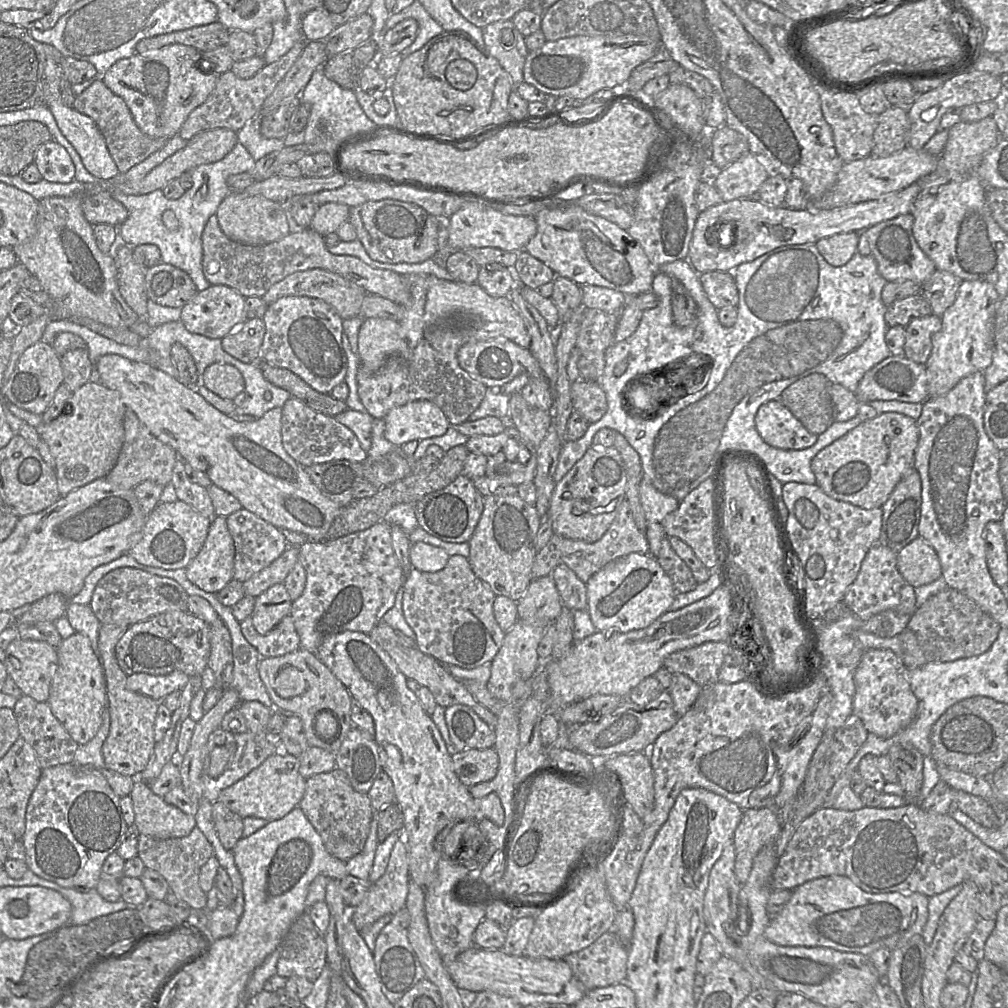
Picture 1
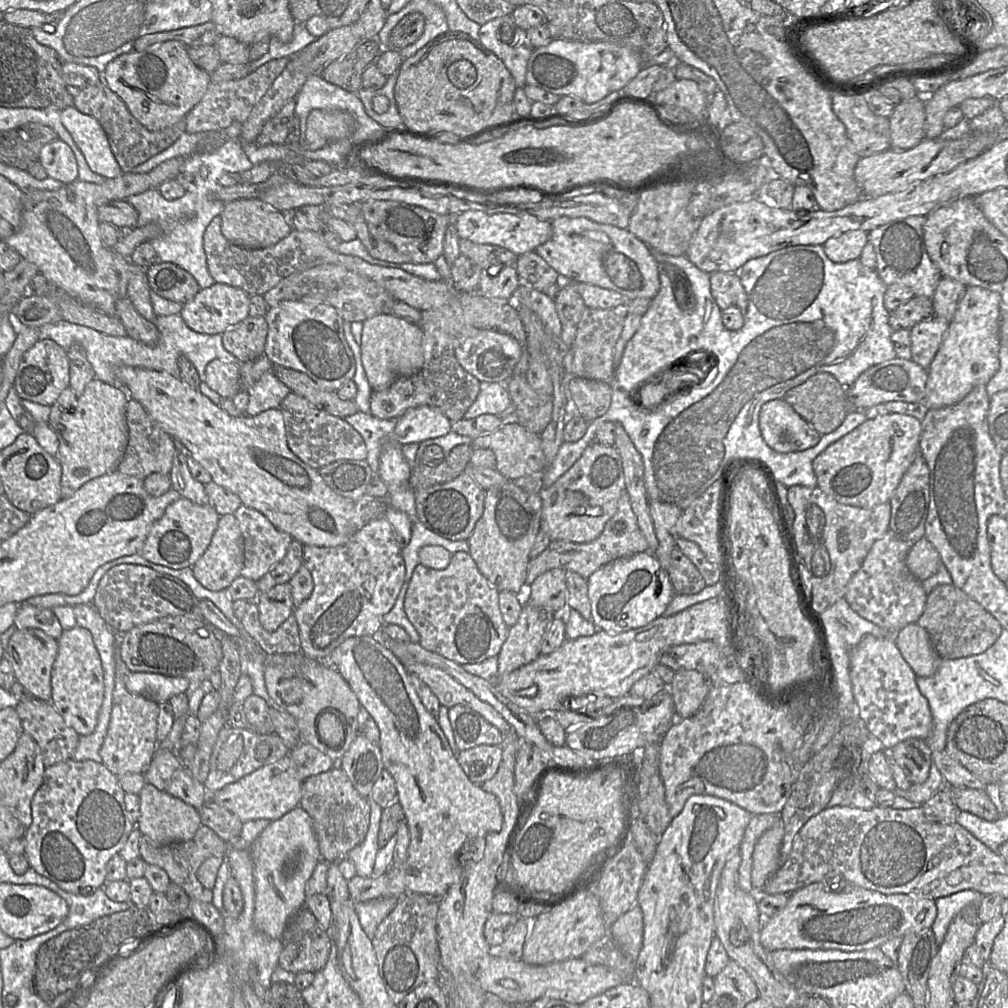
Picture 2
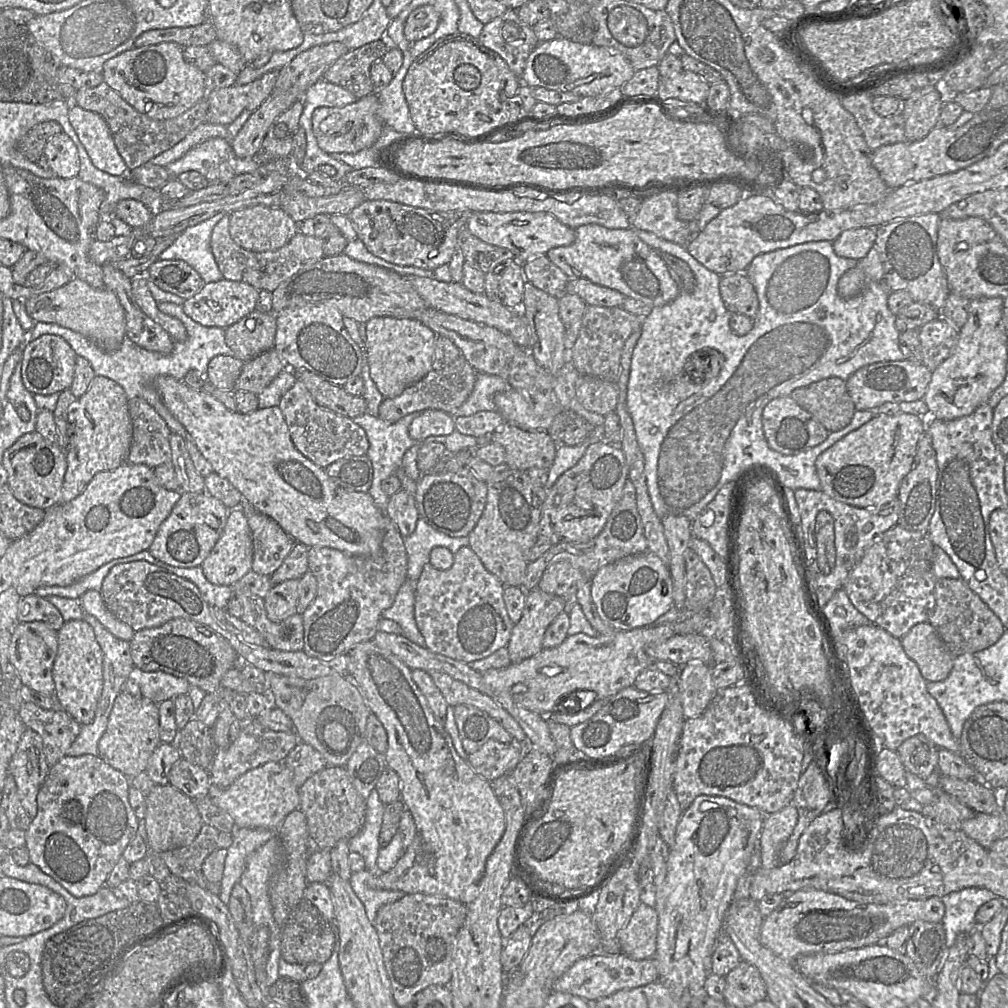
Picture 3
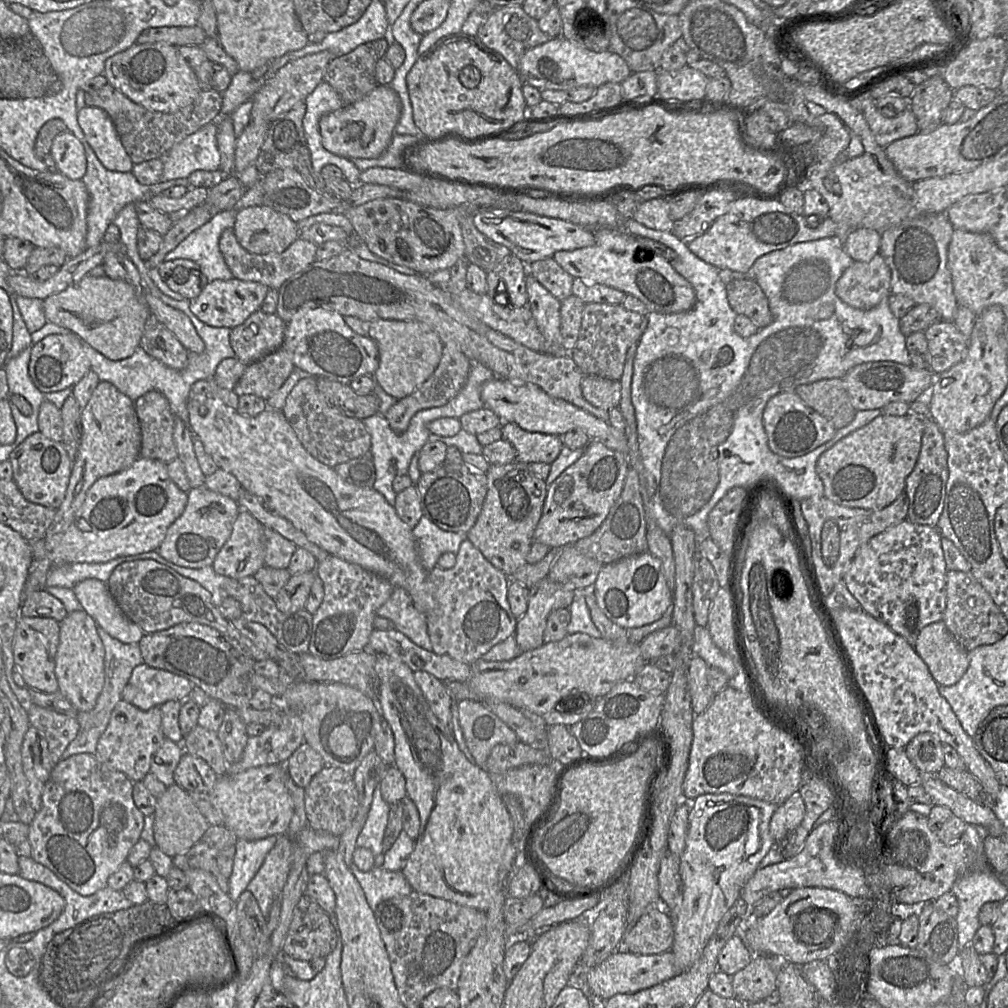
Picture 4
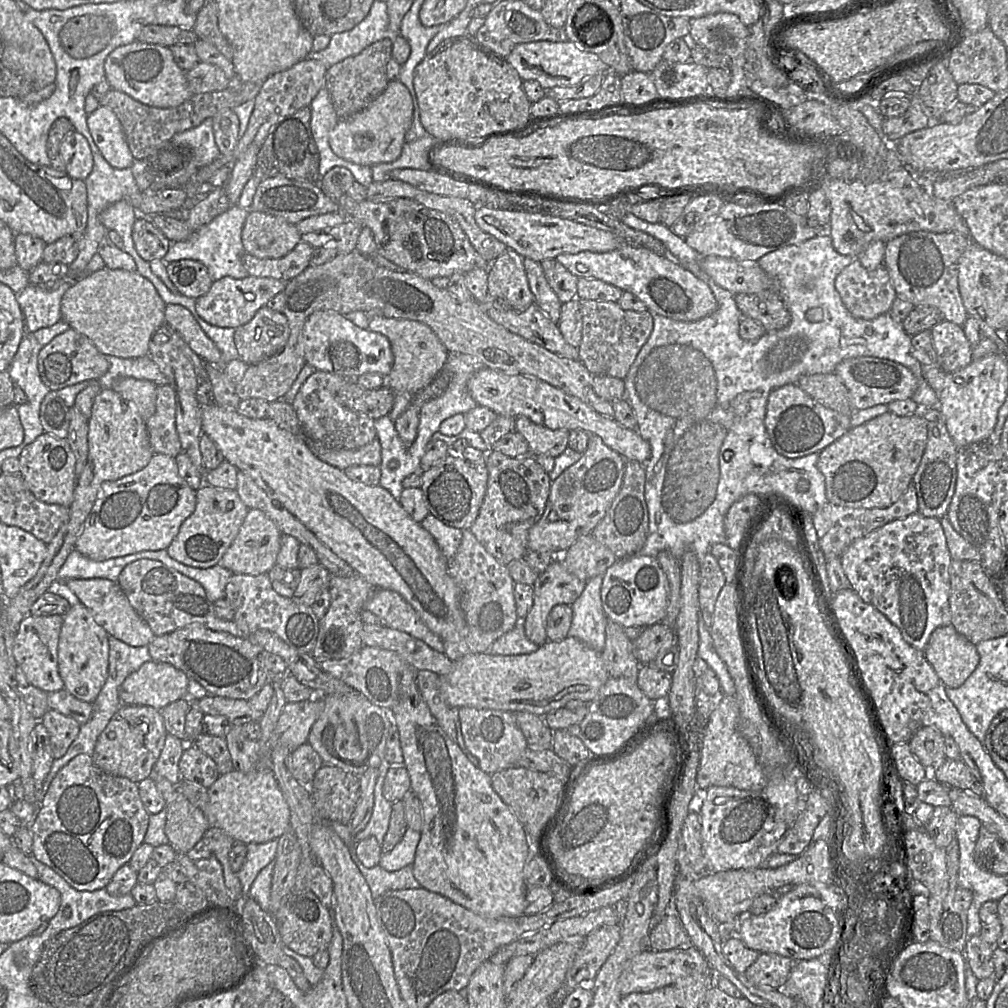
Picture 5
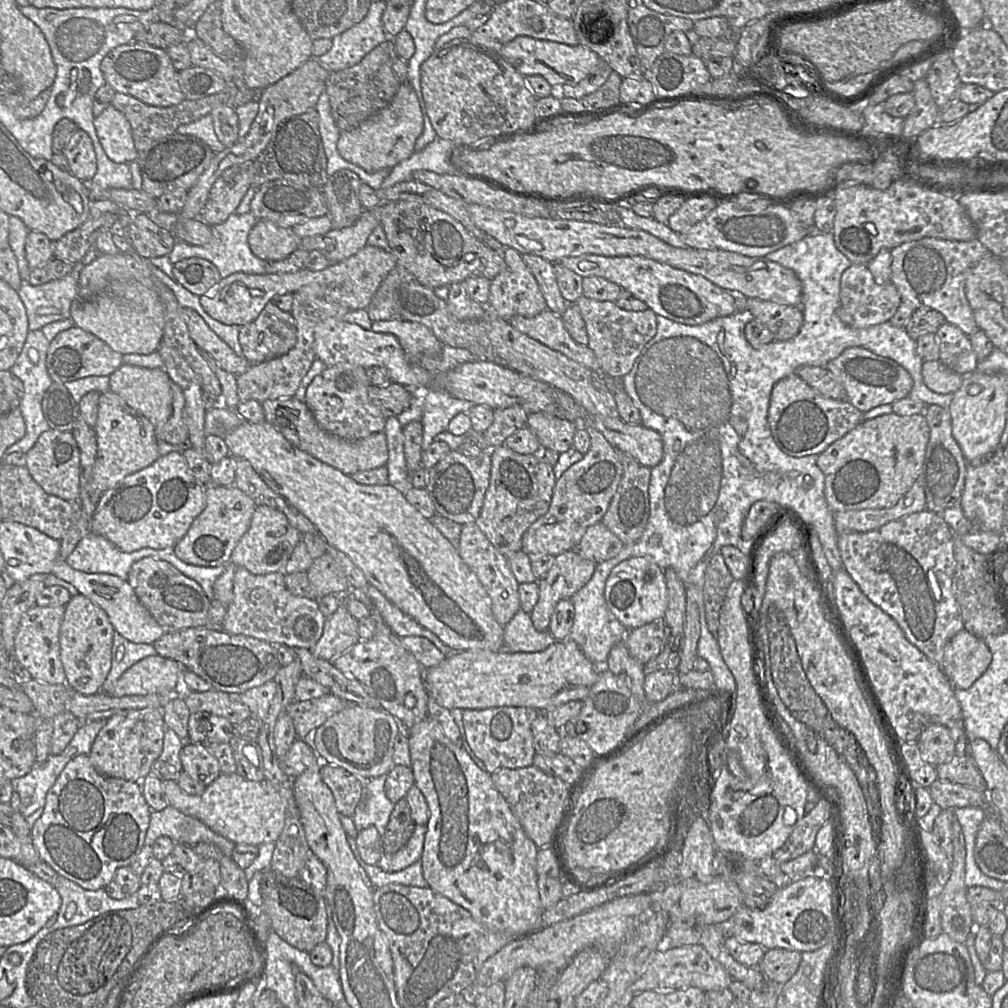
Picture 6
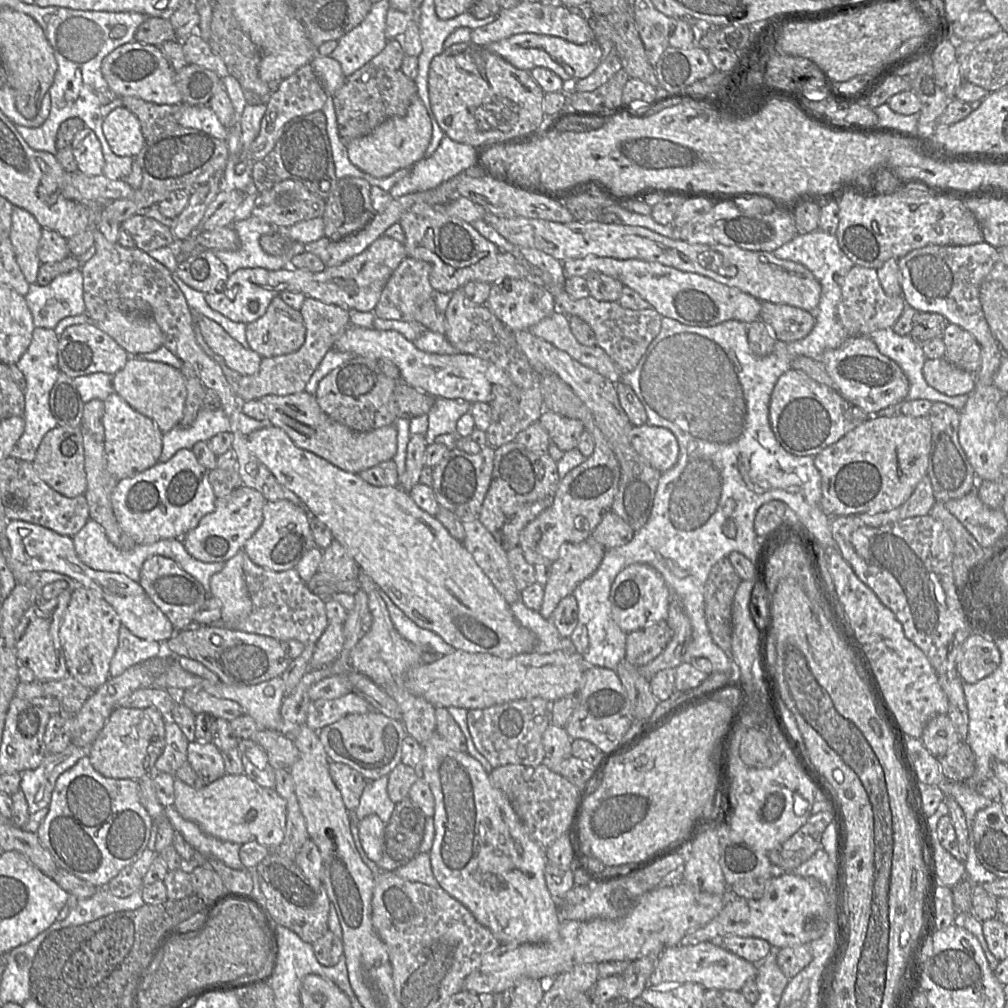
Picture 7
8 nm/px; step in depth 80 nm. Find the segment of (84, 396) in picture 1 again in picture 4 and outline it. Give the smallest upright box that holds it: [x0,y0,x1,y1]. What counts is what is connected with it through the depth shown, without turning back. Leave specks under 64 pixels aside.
[45,381,141,539]

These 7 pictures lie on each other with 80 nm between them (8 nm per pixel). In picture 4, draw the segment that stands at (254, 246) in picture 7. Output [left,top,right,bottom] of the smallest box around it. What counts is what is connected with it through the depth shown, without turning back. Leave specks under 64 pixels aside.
[164,208,237,282]

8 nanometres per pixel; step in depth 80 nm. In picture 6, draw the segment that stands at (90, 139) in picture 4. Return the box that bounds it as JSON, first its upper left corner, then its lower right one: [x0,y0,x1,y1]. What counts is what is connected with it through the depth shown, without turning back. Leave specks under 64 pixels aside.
[94,105,138,163]

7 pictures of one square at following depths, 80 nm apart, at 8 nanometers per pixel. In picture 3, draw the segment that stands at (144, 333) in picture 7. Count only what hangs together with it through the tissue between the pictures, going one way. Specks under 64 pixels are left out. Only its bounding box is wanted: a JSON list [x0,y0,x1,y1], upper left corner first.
[25,279,126,353]

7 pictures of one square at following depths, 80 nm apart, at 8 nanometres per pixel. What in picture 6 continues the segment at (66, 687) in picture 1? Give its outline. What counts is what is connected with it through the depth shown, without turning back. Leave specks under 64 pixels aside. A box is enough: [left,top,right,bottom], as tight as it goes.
[60,594,114,696]

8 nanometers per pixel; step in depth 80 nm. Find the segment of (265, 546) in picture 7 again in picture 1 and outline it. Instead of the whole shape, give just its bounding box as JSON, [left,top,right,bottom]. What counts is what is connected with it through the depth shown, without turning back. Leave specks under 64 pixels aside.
[185,517,235,594]

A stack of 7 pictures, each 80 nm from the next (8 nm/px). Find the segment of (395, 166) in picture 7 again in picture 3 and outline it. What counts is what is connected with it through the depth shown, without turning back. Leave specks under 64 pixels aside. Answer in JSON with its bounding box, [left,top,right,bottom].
[312,94,384,153]

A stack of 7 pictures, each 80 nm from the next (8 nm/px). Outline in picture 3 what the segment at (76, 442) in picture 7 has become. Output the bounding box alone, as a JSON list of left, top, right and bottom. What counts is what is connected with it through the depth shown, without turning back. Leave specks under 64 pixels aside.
[1,432,67,510]

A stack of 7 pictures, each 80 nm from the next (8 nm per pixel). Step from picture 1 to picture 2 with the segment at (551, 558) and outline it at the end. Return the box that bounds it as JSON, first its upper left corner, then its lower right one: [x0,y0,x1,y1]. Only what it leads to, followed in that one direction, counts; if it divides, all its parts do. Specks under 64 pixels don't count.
[521,491,648,596]

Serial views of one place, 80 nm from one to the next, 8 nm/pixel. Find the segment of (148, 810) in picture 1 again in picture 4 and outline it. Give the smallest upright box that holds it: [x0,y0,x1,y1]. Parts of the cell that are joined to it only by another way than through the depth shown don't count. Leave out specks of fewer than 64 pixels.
[153,784,210,858]

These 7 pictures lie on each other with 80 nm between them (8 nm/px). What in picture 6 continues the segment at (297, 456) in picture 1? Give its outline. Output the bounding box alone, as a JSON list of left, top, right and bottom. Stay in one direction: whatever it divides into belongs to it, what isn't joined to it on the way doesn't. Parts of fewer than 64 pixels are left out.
[304,364,386,441]

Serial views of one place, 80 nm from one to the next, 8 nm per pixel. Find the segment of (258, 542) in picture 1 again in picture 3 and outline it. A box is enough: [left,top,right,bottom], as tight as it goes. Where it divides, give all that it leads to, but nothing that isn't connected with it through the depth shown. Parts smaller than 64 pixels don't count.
[244,501,296,576]

